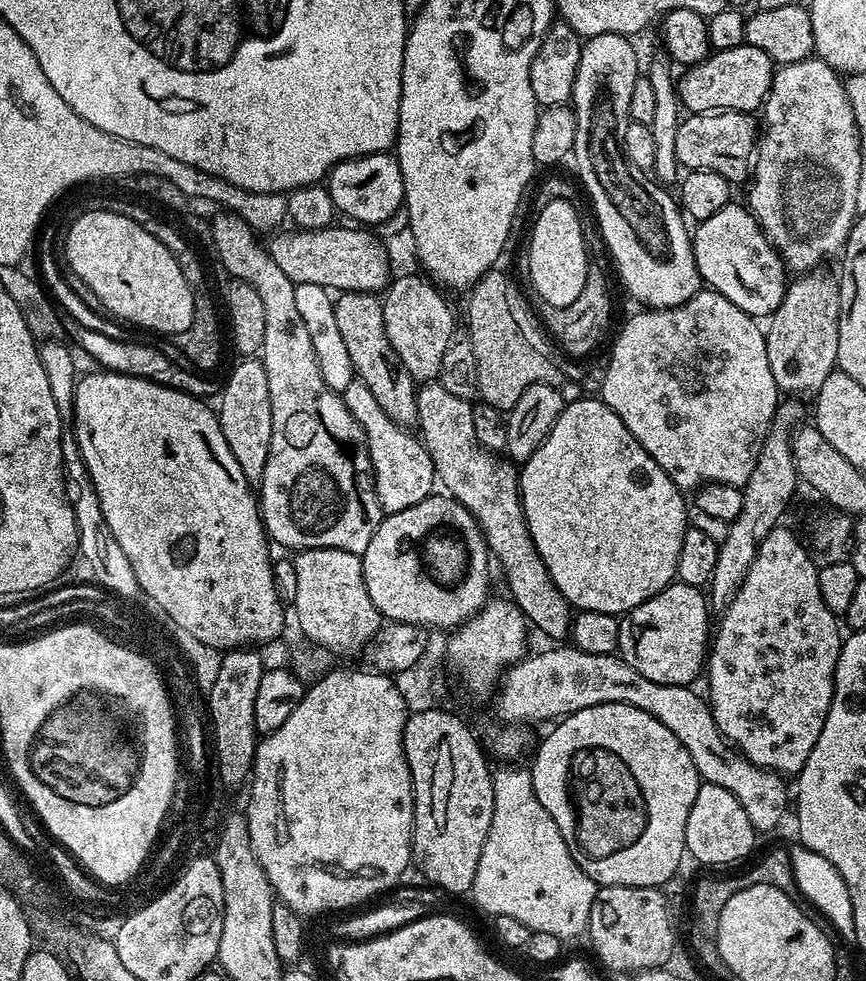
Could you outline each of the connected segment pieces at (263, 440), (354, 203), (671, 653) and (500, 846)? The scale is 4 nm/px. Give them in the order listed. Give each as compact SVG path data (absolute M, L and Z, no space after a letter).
M244 358L239 362L241 364L233 370L232 377L222 384L222 391L218 396L218 401L220 400L218 415L222 426L222 438L226 438L230 454L234 454L238 466L242 466L242 474L246 474L249 484L256 486L259 485L266 470L266 458L270 458L272 437L270 385L266 383L263 359Z
M391 151L375 152L369 156L356 156L352 160L344 160L332 167L332 171L326 177L326 187L330 198L334 202L337 213L341 217L349 216L349 221L360 226L376 226L372 224L384 224L396 211L404 208L404 179L400 163L396 161Z
M679 582L668 584L654 598L642 602L642 606L623 613L620 620L620 647L618 655L625 660L638 674L650 678L650 682L663 684L682 684L685 686L693 683L696 675L701 675L706 664L706 653L710 648L710 624L708 628L708 612L710 604L705 593L694 586L686 586Z
M497 767L492 774L492 785L494 818L490 818L490 834L486 834L482 858L478 858L478 870L474 874L470 899L482 911L489 912L489 917L518 918L518 922L525 924L533 933L554 934L561 942L568 942L575 936L583 937L598 885L580 869L578 862L574 862L558 826L554 826L554 818L550 818L546 806L538 802L538 794L534 794L531 771L527 767Z

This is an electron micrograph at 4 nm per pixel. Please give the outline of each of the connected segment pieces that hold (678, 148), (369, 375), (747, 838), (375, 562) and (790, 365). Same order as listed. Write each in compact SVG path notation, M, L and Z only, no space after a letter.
M734 110L685 115L678 126L678 138L674 138L674 154L681 169L705 168L722 174L730 182L747 181L750 161L758 147L758 124L752 119L749 113Z
M342 292L335 297L335 302L334 319L338 322L338 331L350 354L350 366L355 379L366 382L378 406L386 410L394 423L411 429L418 418L418 384L406 366L402 366L402 358L398 358L394 346L390 346L390 338L386 338L383 299L374 292Z
M701 783L698 798L694 798L694 806L690 806L690 818L686 818L687 855L700 864L732 864L751 854L756 839L758 833L750 818L746 818L746 810L742 810L738 798L722 786Z
M433 494L410 510L387 513L362 559L370 602L385 621L451 630L464 624L490 599L488 544L470 510L447 494Z
M813 270L807 274L800 274L795 277L796 281L789 283L784 290L784 297L778 306L778 310L774 310L772 315L767 317L766 327L764 328L764 341L766 342L766 358L770 358L770 374L774 374L774 382L781 393L791 394L793 397L800 398L808 392L815 394L822 386L822 382L826 382L826 378L836 368L836 359L838 358L838 322L840 321L840 285L835 275L827 276L824 270Z

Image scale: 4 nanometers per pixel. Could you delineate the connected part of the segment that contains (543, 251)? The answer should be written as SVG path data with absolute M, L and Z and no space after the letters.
M565 198L551 200L539 206L537 212L536 221L532 224L532 237L528 240L528 276L532 279L532 288L543 303L559 308L570 306L570 302L582 294L590 267L580 216L575 206Z

